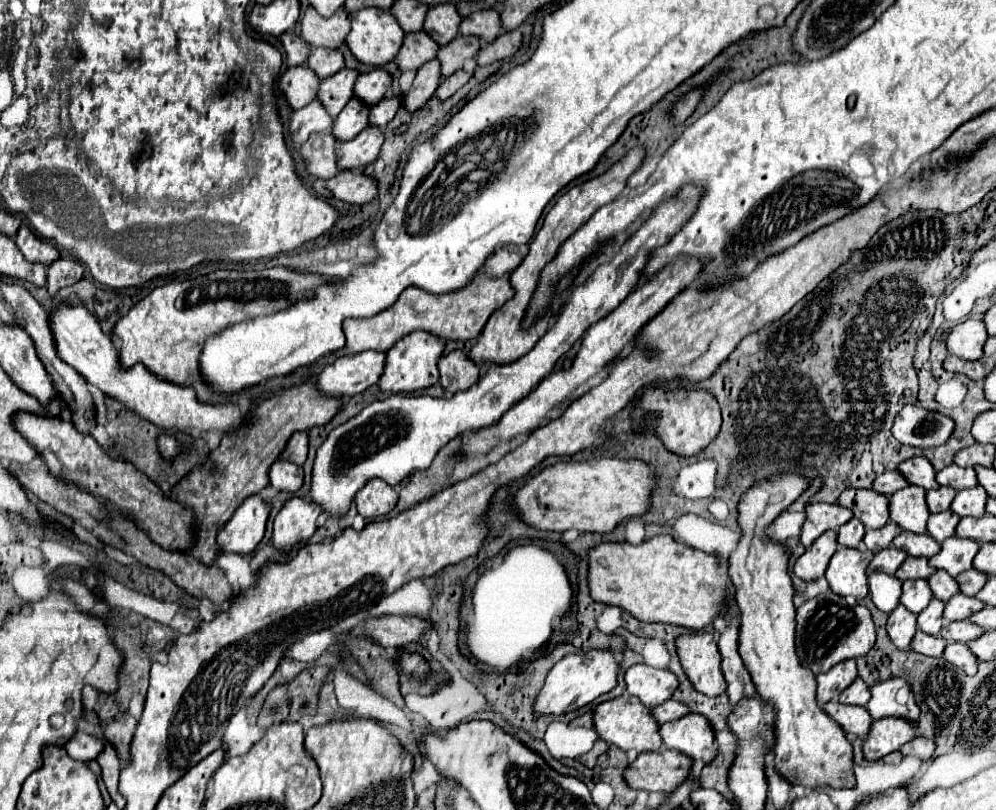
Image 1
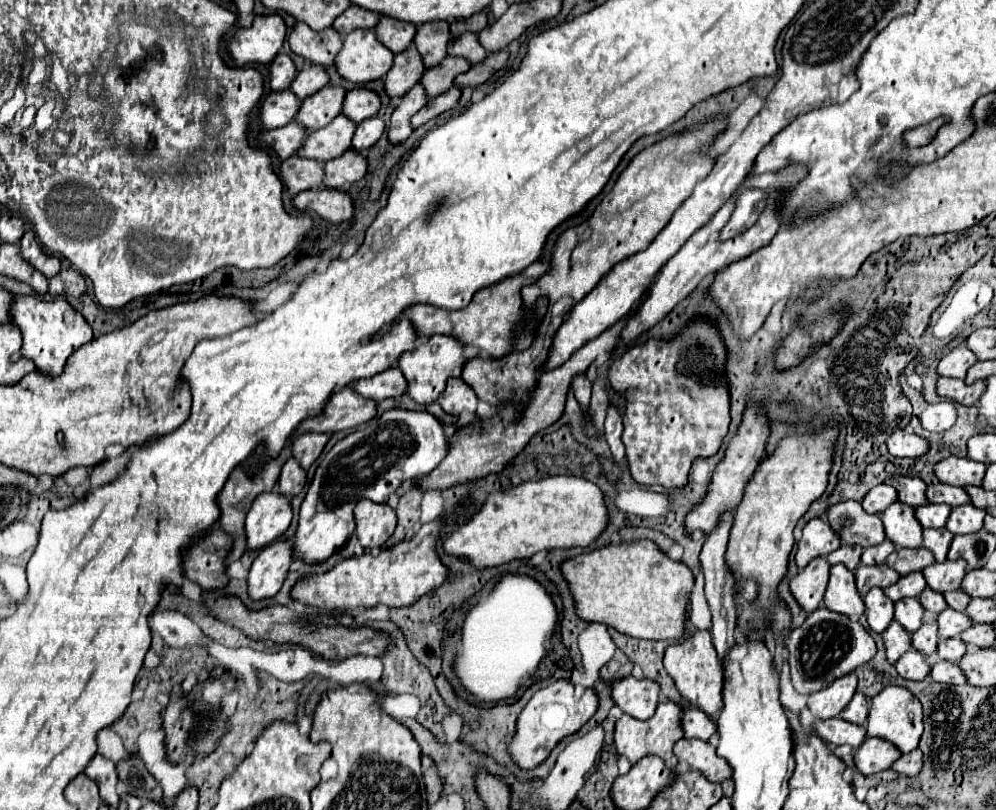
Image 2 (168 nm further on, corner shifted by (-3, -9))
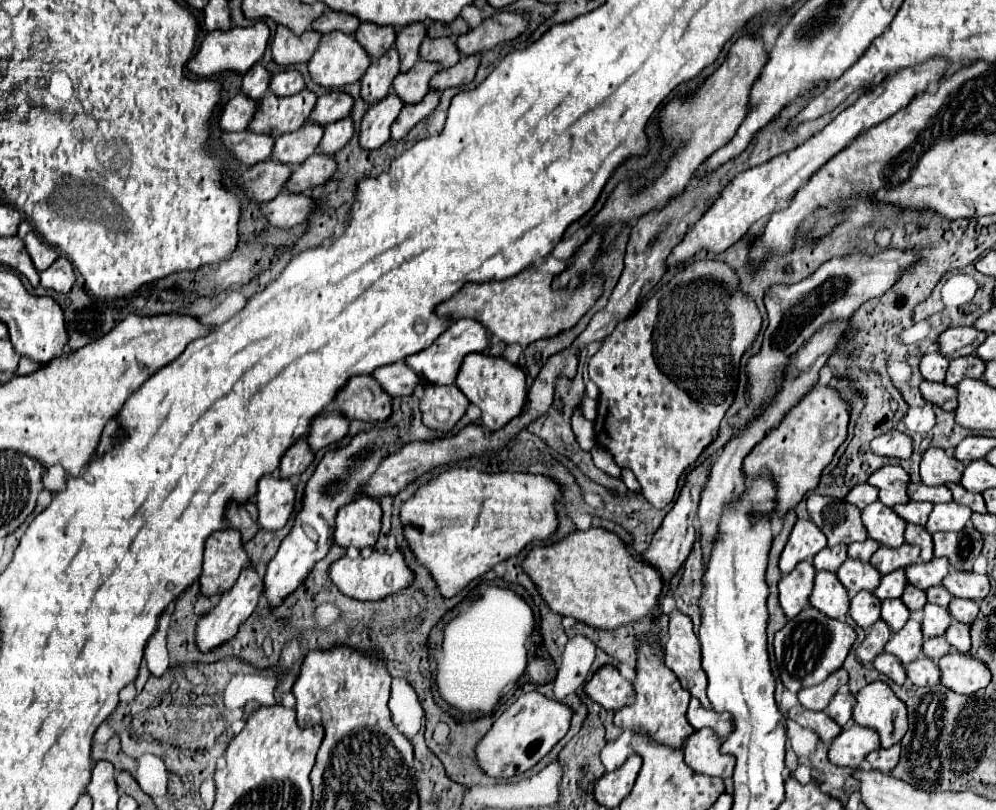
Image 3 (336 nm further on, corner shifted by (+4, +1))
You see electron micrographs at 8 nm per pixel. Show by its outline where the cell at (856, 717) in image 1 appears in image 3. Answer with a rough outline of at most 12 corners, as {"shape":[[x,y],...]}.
{"shape":[[797,705],[789,717],[831,743],[841,727],[825,711]]}

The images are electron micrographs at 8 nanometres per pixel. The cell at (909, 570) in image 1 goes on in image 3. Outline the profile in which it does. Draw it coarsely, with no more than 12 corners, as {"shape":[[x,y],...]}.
{"shape":[[897,569],[873,591],[881,601],[901,597],[907,575]]}

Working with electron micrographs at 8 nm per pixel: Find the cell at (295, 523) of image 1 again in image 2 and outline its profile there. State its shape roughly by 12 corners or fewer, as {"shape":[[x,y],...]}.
{"shape":[[276,541],[254,559],[252,601],[274,597],[292,563],[292,541]]}

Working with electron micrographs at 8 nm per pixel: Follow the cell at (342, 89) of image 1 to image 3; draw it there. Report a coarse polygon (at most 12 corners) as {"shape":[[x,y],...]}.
{"shape":[[267,91],[249,129],[273,137],[297,131],[317,95]]}

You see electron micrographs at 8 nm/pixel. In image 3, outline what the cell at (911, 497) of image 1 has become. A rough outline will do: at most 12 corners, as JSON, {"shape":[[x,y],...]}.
{"shape":[[875,501],[863,509],[869,537],[881,545],[905,543],[907,523]]}

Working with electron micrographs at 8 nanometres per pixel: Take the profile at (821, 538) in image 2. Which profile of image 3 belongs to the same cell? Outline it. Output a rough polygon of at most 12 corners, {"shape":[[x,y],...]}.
{"shape":[[799,519],[781,553],[779,569],[791,573],[813,559],[827,537],[811,519]]}

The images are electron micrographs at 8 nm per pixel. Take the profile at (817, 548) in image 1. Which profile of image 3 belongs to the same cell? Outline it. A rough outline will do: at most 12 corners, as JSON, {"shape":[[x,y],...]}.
{"shape":[[803,561],[781,577],[779,601],[789,619],[809,607],[815,575]]}

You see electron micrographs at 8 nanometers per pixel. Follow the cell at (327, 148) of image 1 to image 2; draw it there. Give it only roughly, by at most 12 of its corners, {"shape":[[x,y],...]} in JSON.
{"shape":[[290,157],[280,177],[290,195],[322,185],[322,163]]}

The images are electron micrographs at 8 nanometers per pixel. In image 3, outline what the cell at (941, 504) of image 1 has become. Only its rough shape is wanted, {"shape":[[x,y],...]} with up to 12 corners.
{"shape":[[933,503],[895,505],[893,509],[907,523],[925,525]]}

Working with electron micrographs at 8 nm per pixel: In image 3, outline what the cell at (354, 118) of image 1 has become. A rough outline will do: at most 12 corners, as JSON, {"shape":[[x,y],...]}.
{"shape":[[307,121],[275,139],[271,159],[299,165],[317,151],[323,127]]}

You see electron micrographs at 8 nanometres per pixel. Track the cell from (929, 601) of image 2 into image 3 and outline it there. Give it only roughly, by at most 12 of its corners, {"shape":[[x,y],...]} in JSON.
{"shape":[[909,587],[901,595],[911,611],[927,603],[925,591]]}

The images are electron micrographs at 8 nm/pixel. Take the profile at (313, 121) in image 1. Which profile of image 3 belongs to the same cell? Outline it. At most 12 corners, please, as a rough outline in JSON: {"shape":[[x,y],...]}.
{"shape":[[255,131],[221,141],[247,167],[269,159],[275,139]]}

